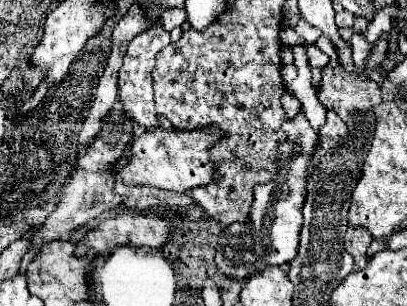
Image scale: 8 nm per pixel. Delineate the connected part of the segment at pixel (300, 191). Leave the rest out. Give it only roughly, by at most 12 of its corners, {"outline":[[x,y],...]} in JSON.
{"outline":[[285,121],[279,169],[255,185],[249,221],[219,235],[215,263],[247,279],[299,251],[319,139]]}

